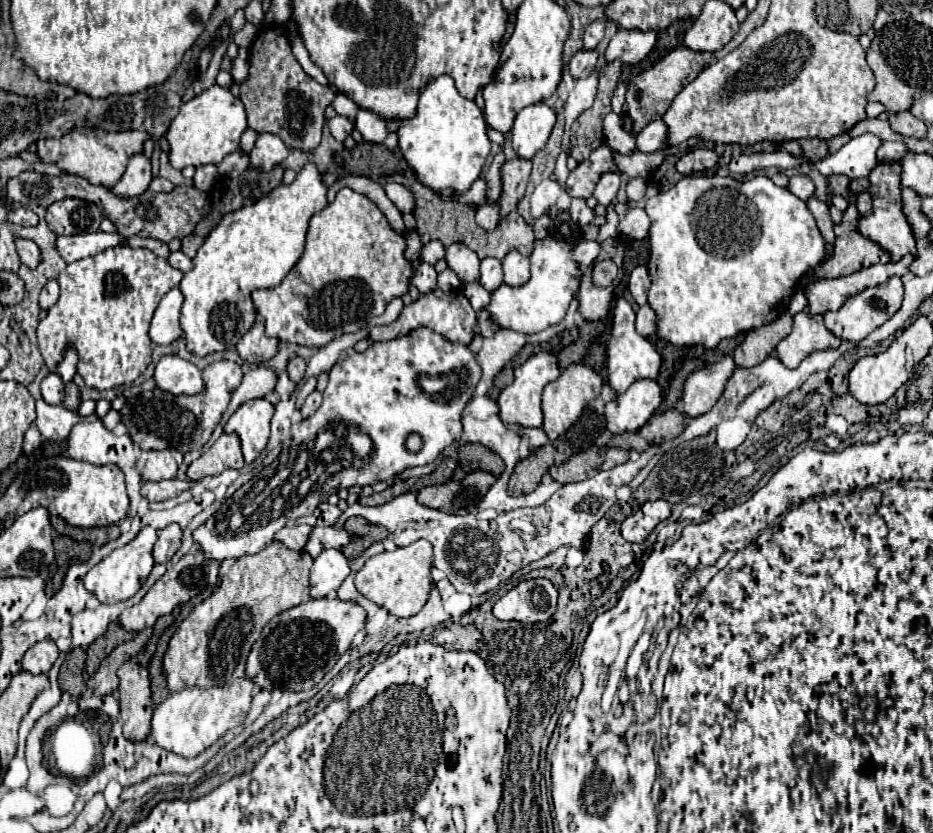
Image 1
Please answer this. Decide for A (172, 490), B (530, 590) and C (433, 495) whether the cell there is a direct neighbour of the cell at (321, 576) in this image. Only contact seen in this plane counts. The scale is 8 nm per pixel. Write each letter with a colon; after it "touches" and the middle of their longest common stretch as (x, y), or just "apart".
A: apart
B: apart
C: apart

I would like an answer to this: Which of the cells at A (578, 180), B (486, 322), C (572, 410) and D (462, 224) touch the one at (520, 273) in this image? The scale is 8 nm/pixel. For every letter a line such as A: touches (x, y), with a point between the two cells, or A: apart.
A: apart
B: apart
C: apart
D: touches (518, 251)

